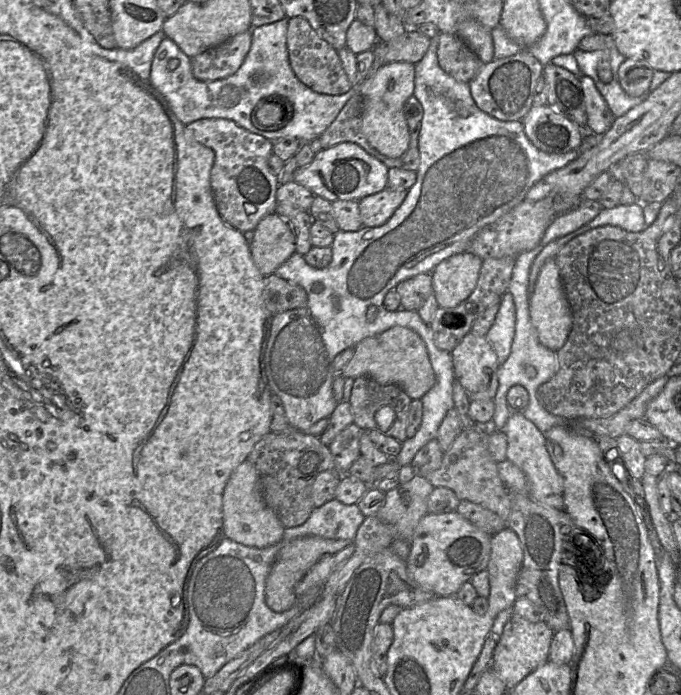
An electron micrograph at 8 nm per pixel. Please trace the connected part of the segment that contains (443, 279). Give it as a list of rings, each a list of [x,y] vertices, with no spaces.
[[[464,252],[439,263],[431,272],[433,294],[439,307],[456,307],[474,291],[482,267],[482,259]]]

